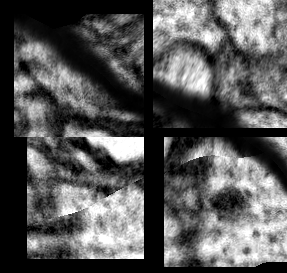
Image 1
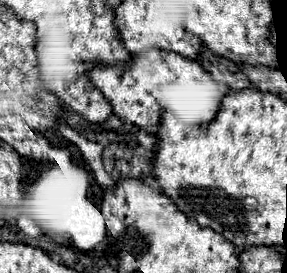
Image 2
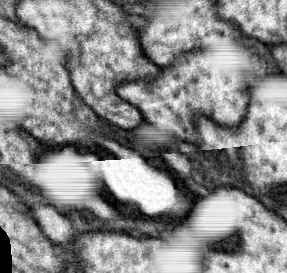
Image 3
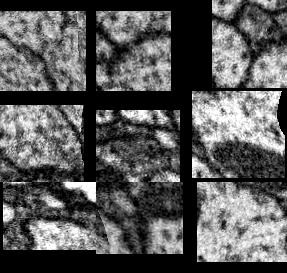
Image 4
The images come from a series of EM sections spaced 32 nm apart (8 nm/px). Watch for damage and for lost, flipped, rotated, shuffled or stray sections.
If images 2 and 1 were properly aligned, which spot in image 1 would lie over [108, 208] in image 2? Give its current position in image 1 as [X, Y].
[219, 163]

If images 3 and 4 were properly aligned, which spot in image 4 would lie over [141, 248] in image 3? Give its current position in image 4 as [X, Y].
[86, 235]

